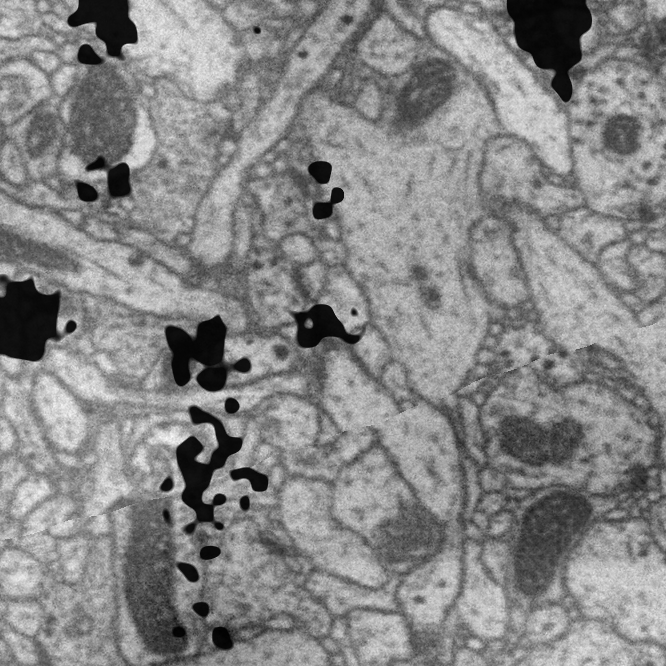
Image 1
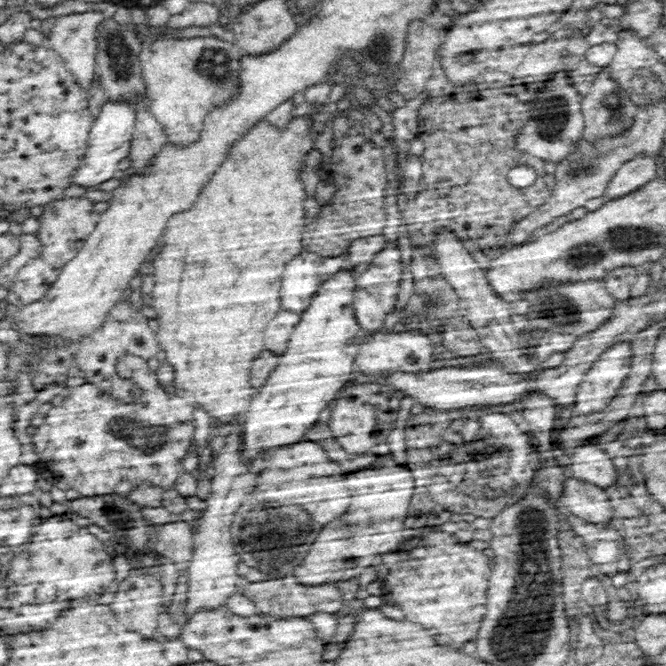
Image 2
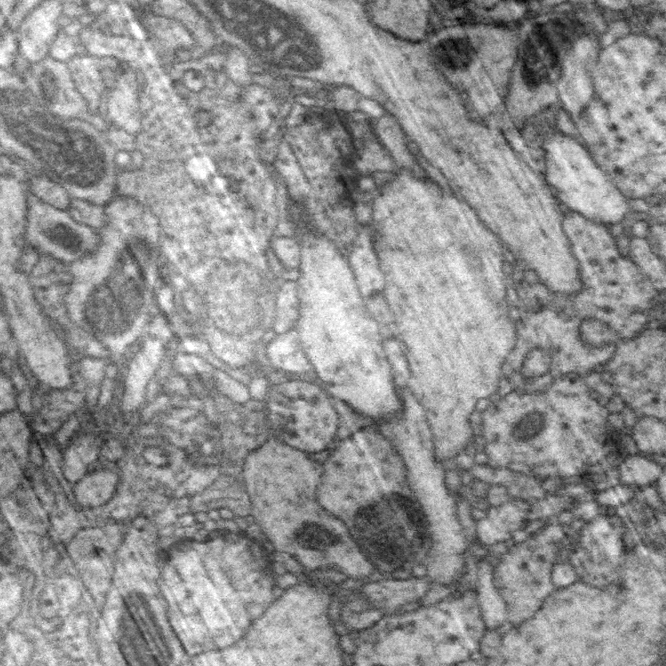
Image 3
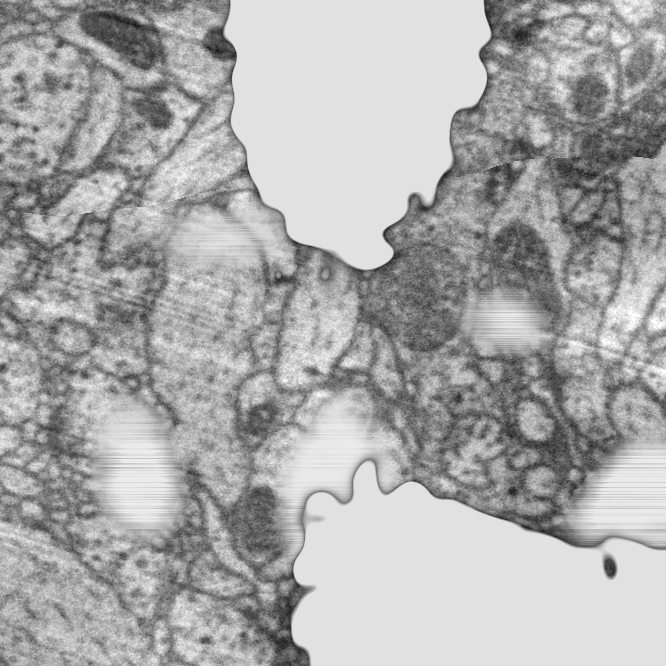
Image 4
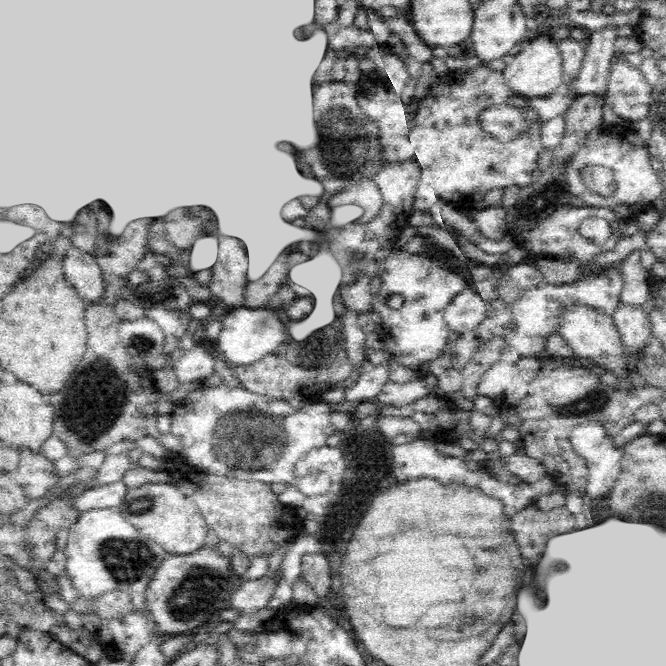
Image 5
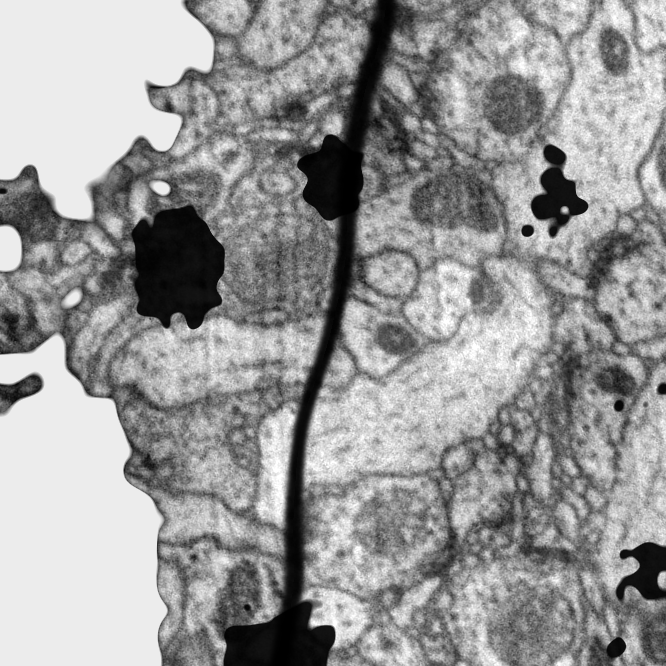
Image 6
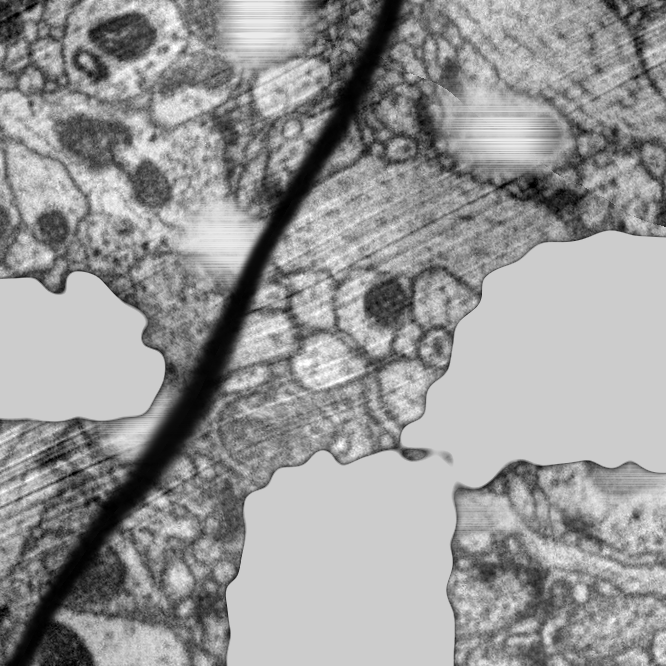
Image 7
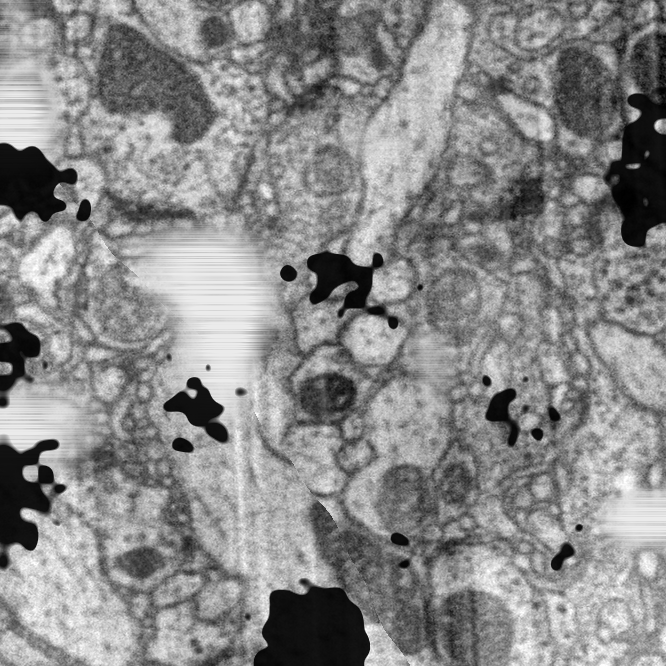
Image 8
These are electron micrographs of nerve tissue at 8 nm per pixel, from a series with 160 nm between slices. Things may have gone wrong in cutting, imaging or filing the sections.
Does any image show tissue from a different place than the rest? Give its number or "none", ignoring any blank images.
5

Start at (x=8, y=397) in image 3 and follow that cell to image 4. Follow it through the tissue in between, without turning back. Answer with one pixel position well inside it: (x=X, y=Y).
(x=664, y=371)

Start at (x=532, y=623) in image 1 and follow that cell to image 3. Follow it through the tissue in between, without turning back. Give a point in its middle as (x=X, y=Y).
(x=524, y=578)

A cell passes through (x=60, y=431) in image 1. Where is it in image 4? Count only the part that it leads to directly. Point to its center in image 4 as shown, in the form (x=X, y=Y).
(x=650, y=183)

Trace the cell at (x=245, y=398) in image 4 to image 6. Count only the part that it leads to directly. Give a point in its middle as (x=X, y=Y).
(x=381, y=343)

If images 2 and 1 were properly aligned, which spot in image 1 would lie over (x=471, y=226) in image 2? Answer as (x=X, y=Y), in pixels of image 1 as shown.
(x=180, y=230)

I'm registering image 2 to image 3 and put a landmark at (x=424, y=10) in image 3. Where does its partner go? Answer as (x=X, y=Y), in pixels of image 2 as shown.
(x=241, y=10)

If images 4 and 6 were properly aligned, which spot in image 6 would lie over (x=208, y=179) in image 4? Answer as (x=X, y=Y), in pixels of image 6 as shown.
(x=277, y=525)

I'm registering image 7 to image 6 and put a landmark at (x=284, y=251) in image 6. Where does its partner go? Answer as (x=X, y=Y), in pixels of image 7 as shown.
(x=292, y=435)

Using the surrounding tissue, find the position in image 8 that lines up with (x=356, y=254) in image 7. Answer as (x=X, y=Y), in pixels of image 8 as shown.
(x=269, y=379)

